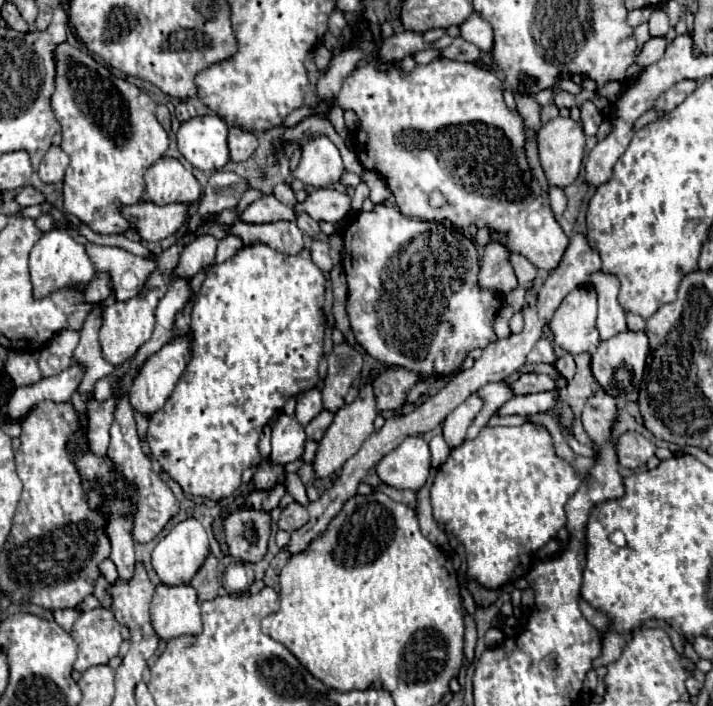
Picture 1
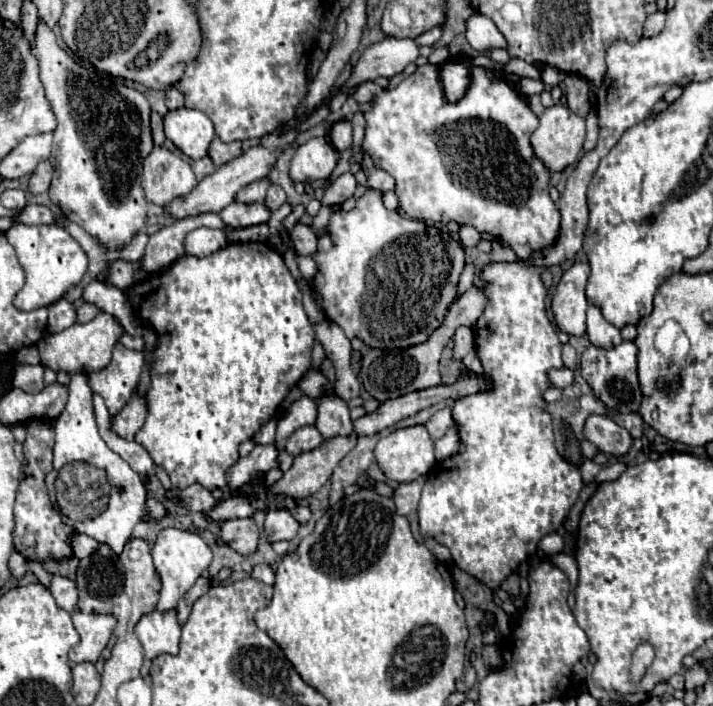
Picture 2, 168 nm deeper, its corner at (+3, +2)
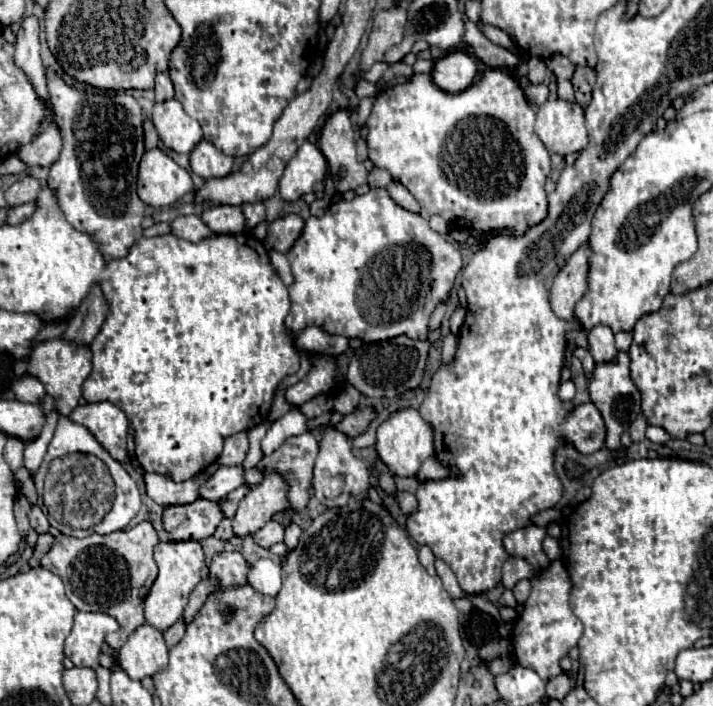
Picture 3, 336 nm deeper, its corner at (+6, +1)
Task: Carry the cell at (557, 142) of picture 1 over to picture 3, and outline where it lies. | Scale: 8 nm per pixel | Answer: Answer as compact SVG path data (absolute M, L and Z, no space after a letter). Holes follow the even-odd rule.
M547 100L537 110L535 132L551 154L567 156L587 146L587 128L579 104Z

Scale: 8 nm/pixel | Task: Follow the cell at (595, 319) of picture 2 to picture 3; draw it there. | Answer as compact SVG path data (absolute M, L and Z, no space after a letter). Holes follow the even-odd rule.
M599 324L591 328L587 340L589 340L589 352L595 358L595 362L609 362L611 358L615 358L617 348L615 348L615 338L609 326Z

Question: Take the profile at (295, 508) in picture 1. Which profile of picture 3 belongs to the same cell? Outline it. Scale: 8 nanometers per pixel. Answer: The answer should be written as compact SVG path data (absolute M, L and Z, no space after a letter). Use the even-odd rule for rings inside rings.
M275 520L267 522L261 530L257 530L257 532L253 534L255 542L257 542L261 548L269 548L269 546L273 546L273 544L277 544L277 542L283 542L283 536L285 536L285 528L283 528L279 522L275 522Z

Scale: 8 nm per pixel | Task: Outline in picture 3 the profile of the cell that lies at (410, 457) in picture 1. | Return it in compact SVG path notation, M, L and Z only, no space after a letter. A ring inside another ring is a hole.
M413 408L395 412L377 428L375 450L377 450L379 458L387 464L387 468L391 470L393 476L401 476L401 478L415 476L419 472L423 460L427 460L435 452L435 448L433 448L433 430L421 418L421 414Z

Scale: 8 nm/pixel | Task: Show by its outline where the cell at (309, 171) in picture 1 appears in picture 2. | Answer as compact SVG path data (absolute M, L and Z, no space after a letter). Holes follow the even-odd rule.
M316 137L300 145L290 165L290 177L294 183L312 183L326 179L336 167L338 151L326 137Z

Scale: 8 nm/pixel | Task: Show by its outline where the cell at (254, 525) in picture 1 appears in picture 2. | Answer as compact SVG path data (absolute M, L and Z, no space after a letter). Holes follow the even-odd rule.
M252 519L224 521L220 527L220 537L224 539L226 545L244 555L254 553L258 545L258 529Z

